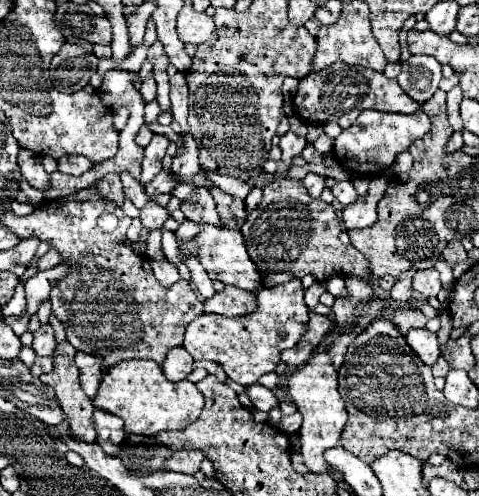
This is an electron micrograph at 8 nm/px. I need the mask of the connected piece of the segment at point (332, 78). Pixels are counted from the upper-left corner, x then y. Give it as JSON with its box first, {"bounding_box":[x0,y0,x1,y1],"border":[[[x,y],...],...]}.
{"bounding_box":[295,63,419,129],"border":[[[335,63],[321,73],[305,75],[299,79],[299,89],[295,93],[295,113],[307,123],[337,123],[341,129],[349,129],[361,111],[375,109],[385,113],[415,113],[419,103],[415,103],[397,85],[395,79],[387,79],[383,73],[349,67],[345,63]]]}

